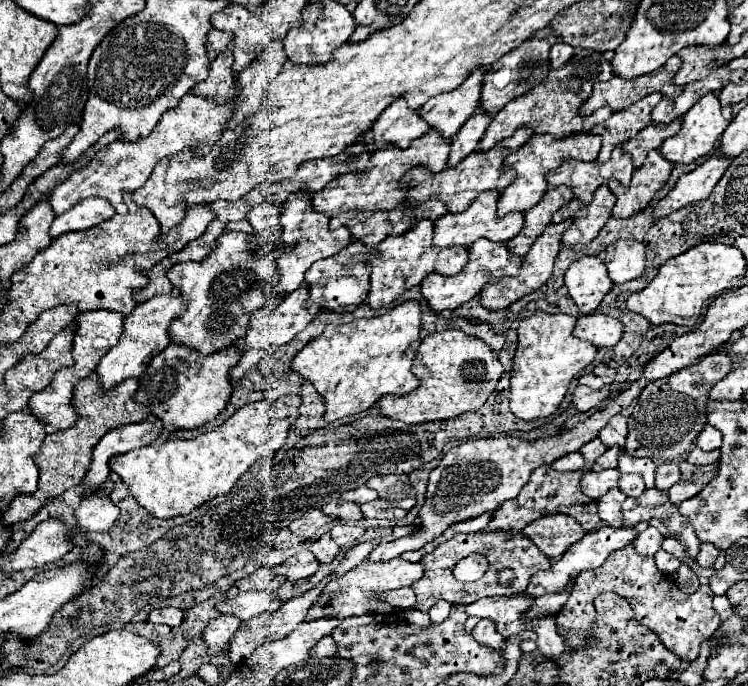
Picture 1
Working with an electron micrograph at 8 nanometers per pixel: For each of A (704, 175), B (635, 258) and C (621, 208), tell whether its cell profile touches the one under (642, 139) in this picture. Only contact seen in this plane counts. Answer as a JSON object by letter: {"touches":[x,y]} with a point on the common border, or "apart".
{"A":"apart","B":"apart","C":{"touches":[645,158]}}

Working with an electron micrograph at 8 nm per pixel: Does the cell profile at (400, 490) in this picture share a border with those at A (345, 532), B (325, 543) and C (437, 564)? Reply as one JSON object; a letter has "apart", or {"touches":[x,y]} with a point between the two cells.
{"A":"apart","B":"apart","C":"apart"}

